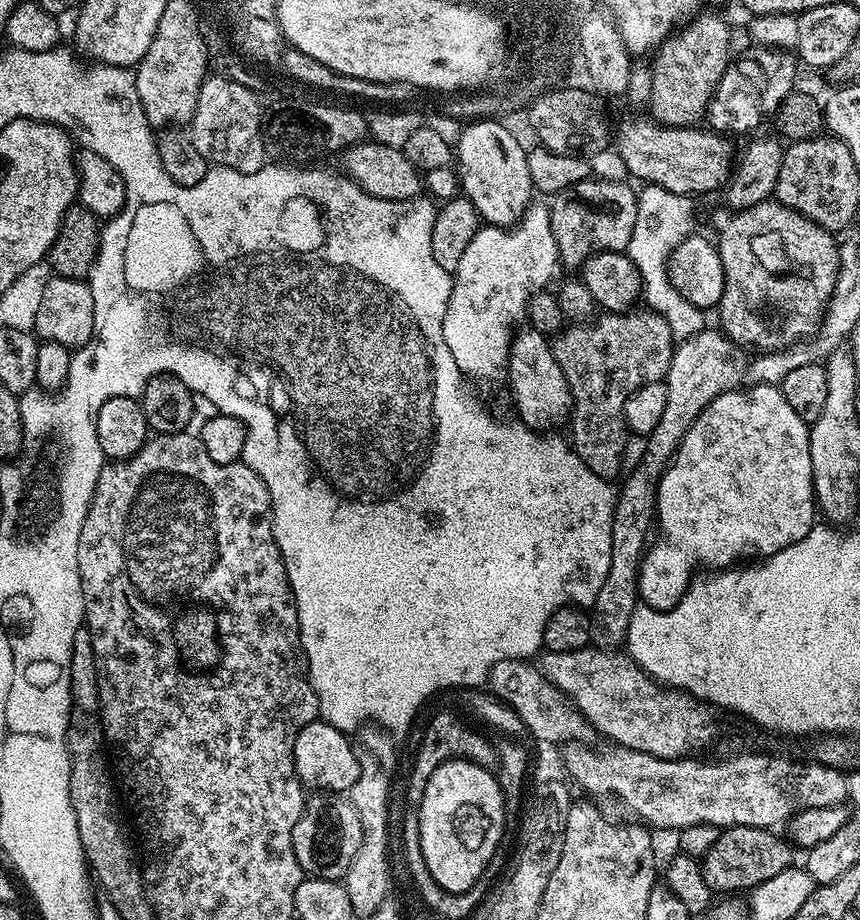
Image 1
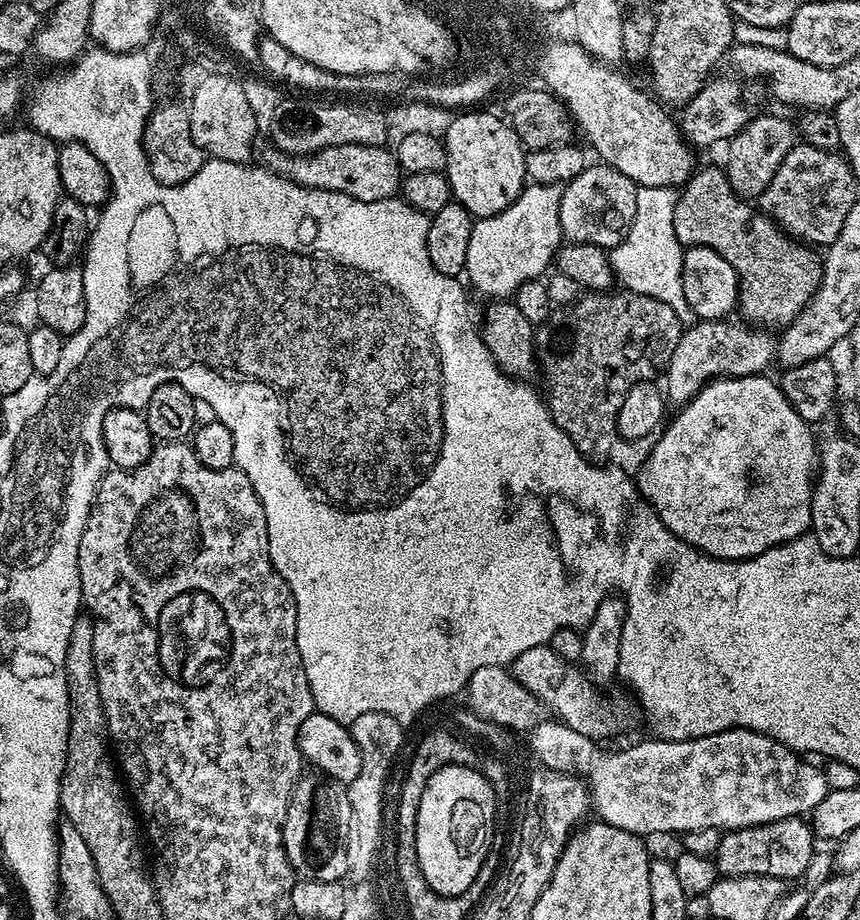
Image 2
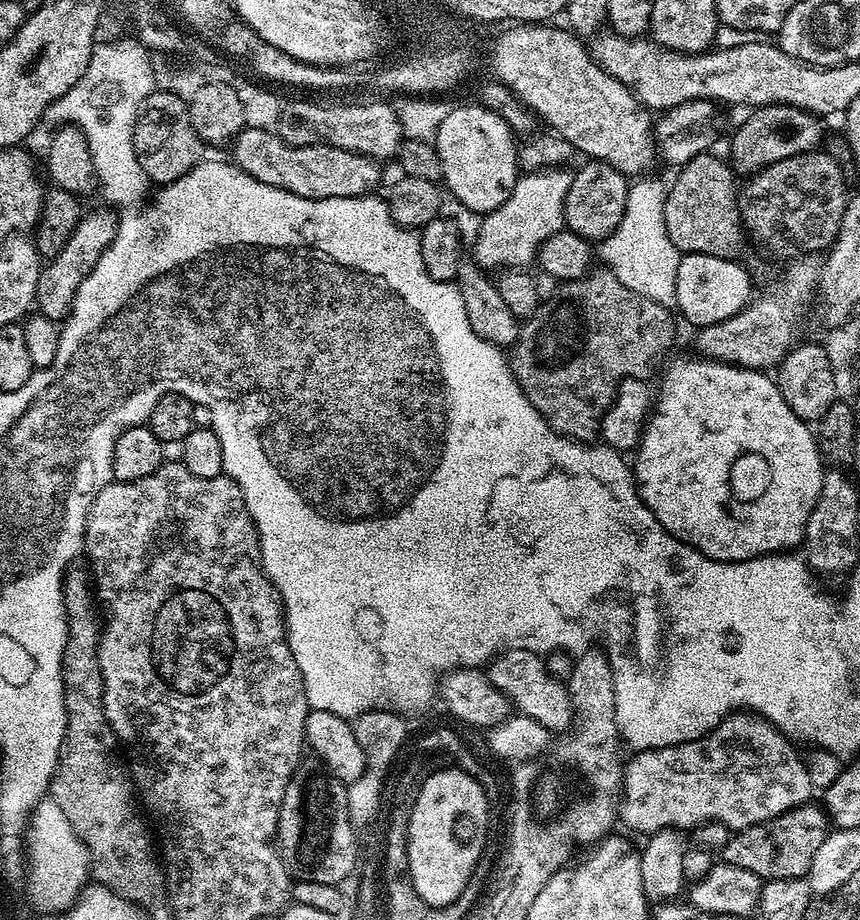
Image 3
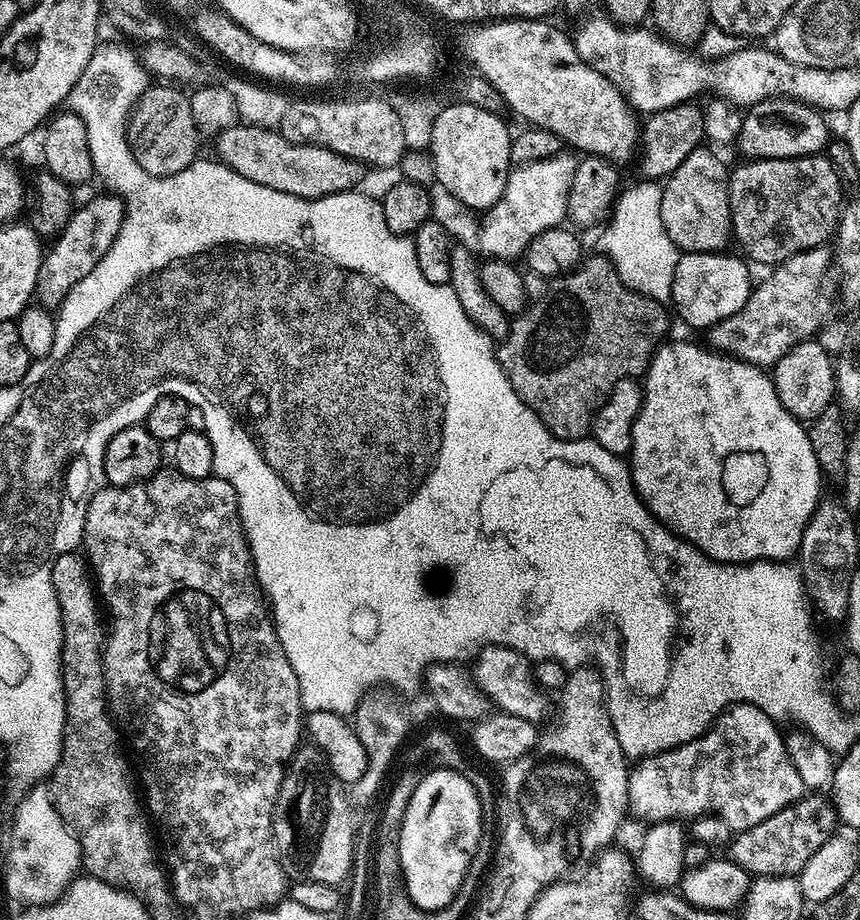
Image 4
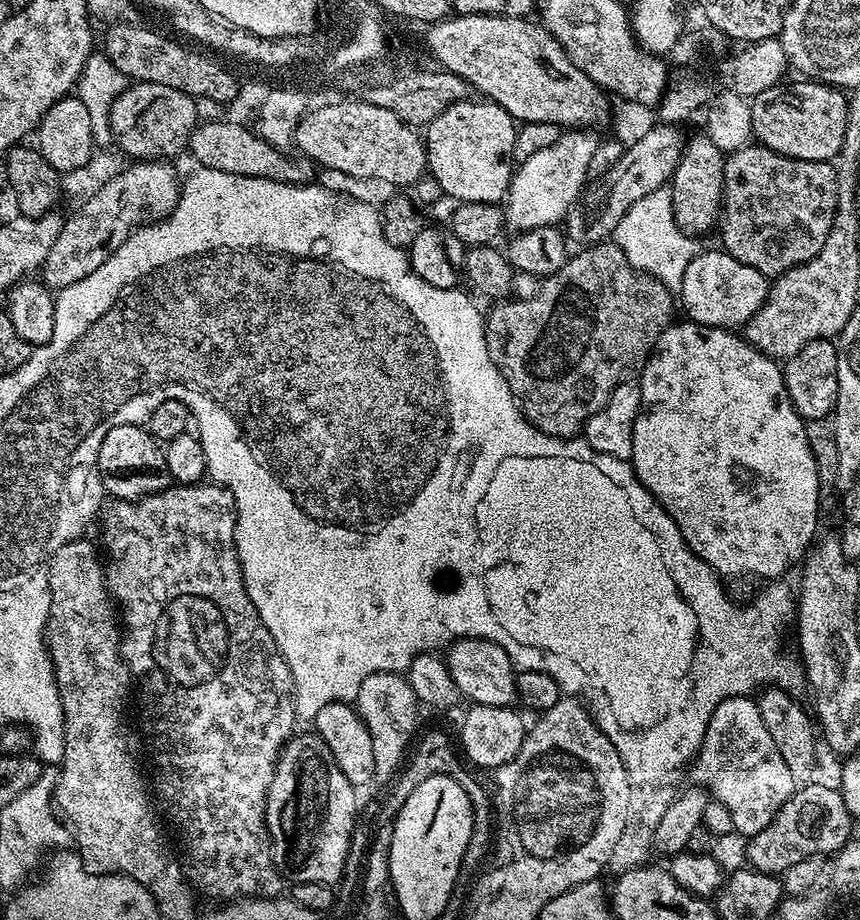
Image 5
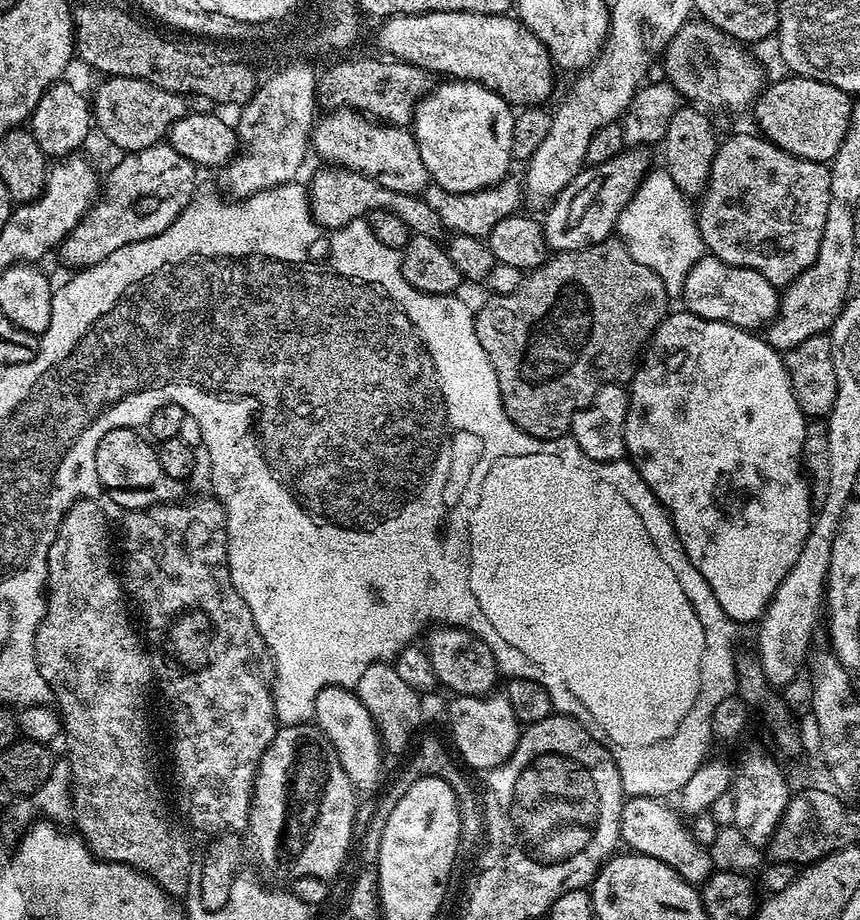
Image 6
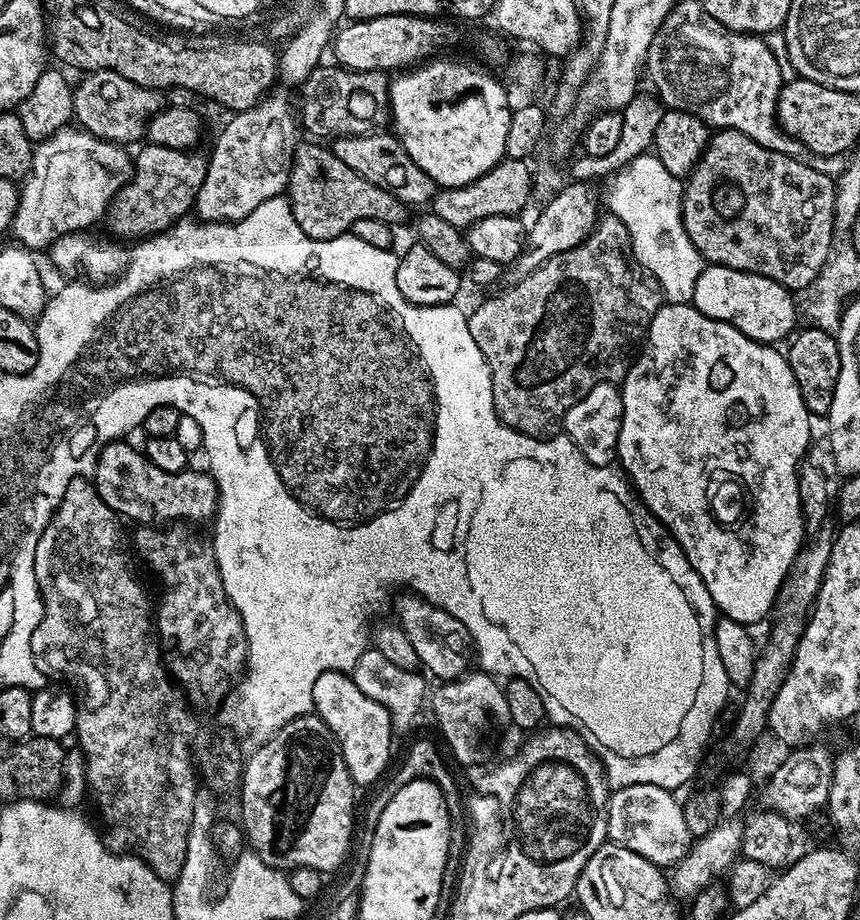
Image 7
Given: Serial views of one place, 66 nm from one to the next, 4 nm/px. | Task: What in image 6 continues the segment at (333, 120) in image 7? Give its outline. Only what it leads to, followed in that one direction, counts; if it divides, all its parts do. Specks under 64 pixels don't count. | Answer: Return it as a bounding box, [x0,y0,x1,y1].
[316,56,434,126]

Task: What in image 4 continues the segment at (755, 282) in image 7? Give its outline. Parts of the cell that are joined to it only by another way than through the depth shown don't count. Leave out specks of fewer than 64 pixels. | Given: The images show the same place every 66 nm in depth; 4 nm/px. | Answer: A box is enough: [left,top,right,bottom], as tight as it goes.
[670,251,754,330]

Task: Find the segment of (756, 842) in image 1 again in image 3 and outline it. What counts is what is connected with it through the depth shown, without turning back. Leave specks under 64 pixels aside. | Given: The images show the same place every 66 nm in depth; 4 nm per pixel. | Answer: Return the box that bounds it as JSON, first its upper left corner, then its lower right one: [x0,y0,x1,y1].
[722,802,829,882]

